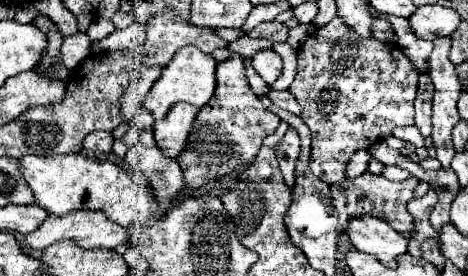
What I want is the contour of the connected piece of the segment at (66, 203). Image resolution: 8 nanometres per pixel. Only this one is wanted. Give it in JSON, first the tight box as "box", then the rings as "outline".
{"box":[20,154,156,228],"outline":[[[84,154],[68,156],[24,156],[20,158],[20,172],[34,194],[34,204],[52,214],[68,214],[74,210],[100,210],[112,222],[130,228],[134,224],[148,224],[156,212],[152,188],[146,182],[134,180],[132,174],[106,160],[92,160]]]}

